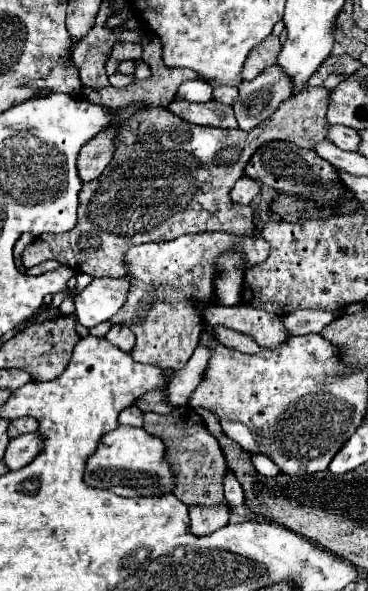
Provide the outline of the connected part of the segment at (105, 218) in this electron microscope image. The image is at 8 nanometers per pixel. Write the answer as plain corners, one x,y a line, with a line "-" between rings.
306,88
280,104
280,108
256,130
244,132
236,130
222,130
222,128
208,128
184,122
176,114
166,108
148,108
142,114
138,112
132,120
118,126
118,142
116,142
116,160
108,166
108,170
92,180
86,182
80,190
80,206
78,206
78,224
68,234
44,234
36,238
26,250
22,252
22,266
32,268
44,260
58,260
60,264
70,266
74,272
84,272
94,278
120,278
126,274
122,264
124,254
144,242
170,242
182,234
202,234
202,232
228,232
236,236
252,236
256,230
254,224
254,210
232,202
230,190
236,180
244,174
244,166
252,158
252,154
272,140
288,140
300,148
316,148
316,142
326,140
328,120
326,110
330,102
328,88

